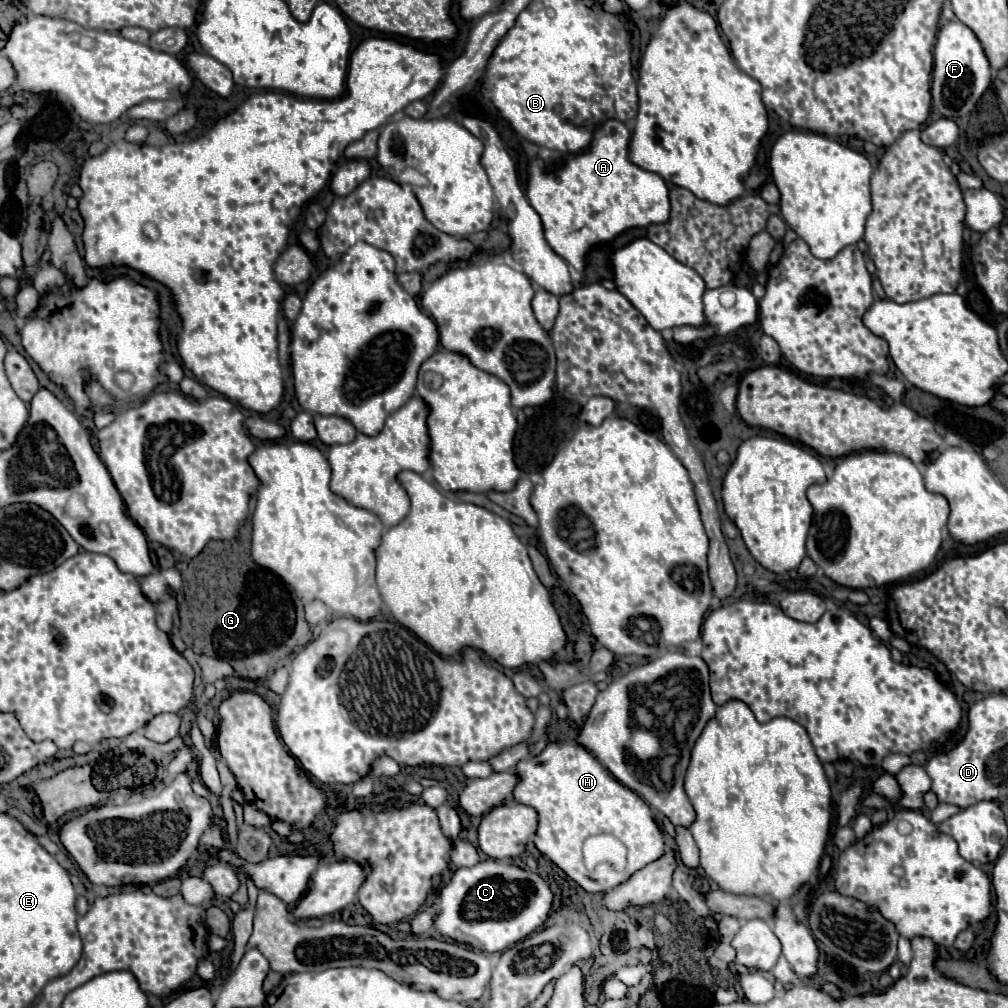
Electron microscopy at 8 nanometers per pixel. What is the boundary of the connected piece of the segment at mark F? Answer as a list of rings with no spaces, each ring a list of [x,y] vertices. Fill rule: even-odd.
[[[960,20],[946,22],[936,40],[934,48],[934,72],[932,72],[932,104],[946,118],[968,116],[984,90],[990,86],[992,68],[984,54],[984,48],[976,34]]]

